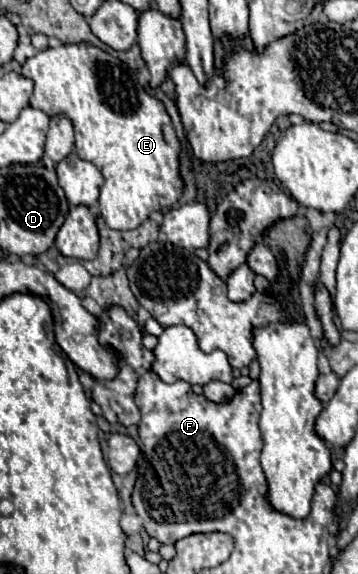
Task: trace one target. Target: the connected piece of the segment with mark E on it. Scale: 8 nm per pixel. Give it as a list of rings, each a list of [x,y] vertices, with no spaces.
[[[80,43],[80,45],[58,45],[38,51],[22,65],[22,75],[32,77],[34,93],[32,107],[42,109],[48,115],[64,113],[72,119],[76,133],[76,153],[94,163],[102,175],[104,185],[100,189],[102,217],[112,229],[136,229],[154,211],[172,207],[184,193],[184,181],[180,177],[180,141],[172,127],[172,121],[156,97],[148,95],[136,81],[134,73],[128,73],[128,65],[110,53]]]

